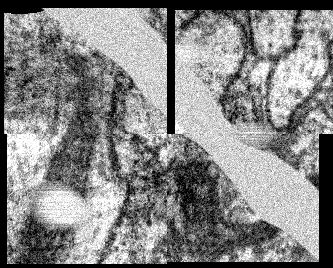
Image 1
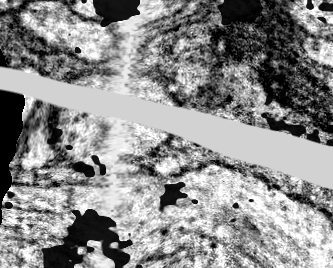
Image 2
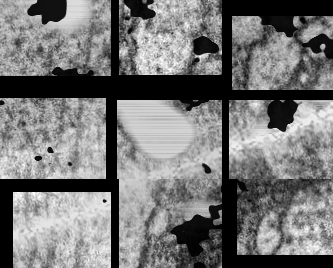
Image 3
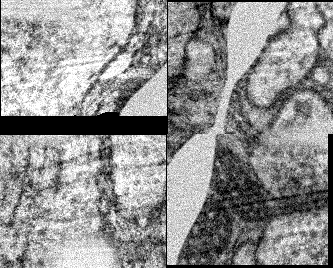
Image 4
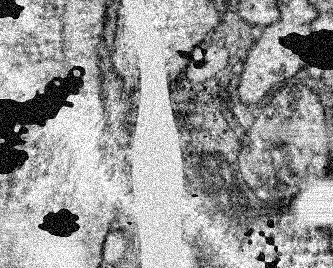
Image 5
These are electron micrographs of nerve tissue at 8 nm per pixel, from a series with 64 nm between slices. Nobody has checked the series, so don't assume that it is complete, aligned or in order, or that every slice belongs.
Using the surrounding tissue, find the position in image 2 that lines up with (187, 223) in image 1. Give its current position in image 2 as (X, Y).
(260, 42)

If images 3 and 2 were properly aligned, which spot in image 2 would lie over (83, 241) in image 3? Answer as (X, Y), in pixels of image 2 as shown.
(275, 260)

